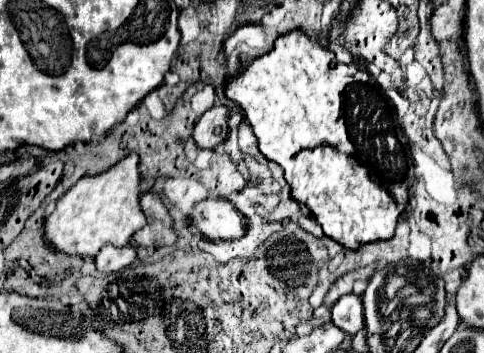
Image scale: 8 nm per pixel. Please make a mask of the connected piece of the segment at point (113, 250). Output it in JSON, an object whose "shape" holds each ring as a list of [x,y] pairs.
{"shape":[[[107,245],[107,247],[101,249],[101,253],[95,257],[95,265],[97,265],[97,269],[103,271],[103,273],[113,273],[113,271],[119,271],[119,269],[131,265],[135,259],[137,259],[135,247],[125,245],[125,247],[121,247],[121,249],[117,249],[117,247],[113,247],[113,245]]]}

